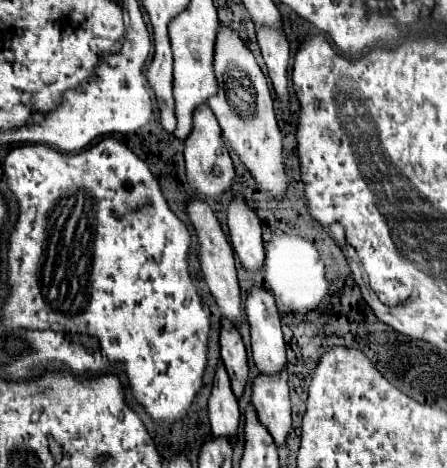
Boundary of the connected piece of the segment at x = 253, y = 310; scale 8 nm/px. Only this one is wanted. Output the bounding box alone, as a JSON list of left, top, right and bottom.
[246,283,286,375]

